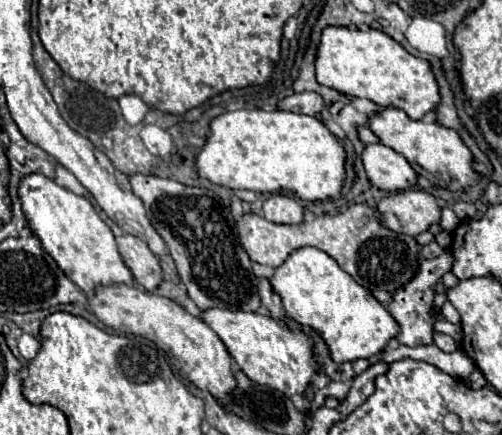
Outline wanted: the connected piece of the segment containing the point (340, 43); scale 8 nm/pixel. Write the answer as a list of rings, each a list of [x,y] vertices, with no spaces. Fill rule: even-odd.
[[[344,26],[324,28],[316,56],[316,78],[320,84],[342,94],[368,98],[382,108],[400,108],[414,120],[420,120],[440,104],[440,88],[430,62],[412,56],[380,30],[362,32]]]

